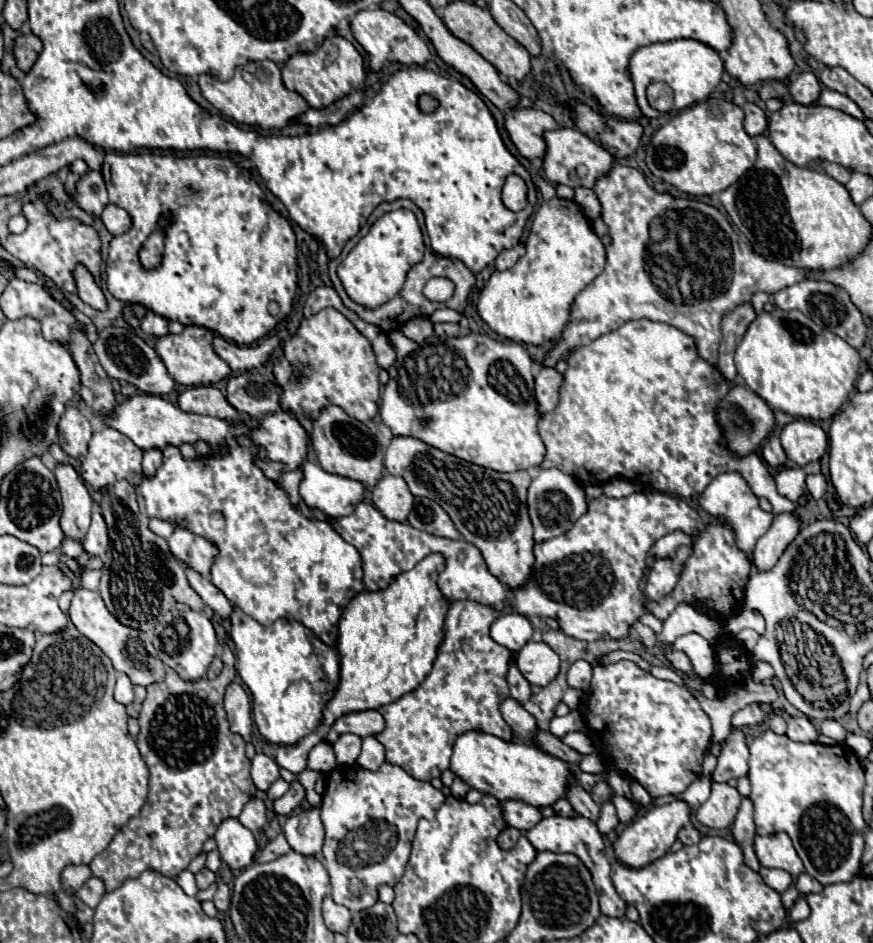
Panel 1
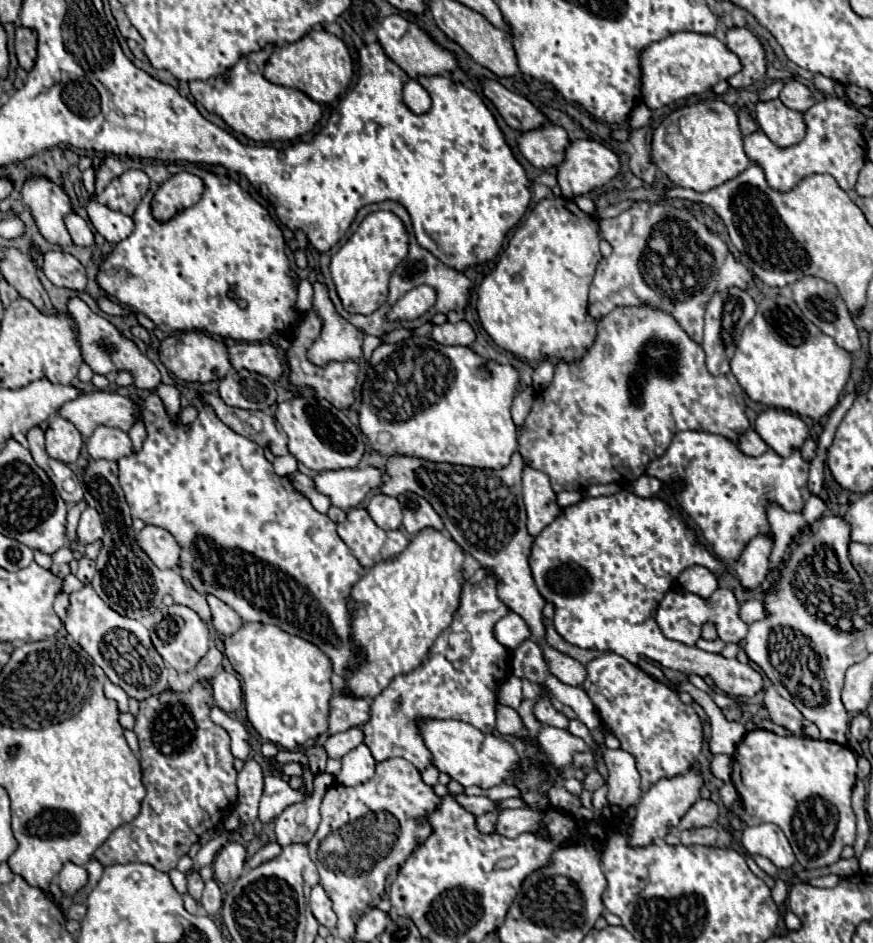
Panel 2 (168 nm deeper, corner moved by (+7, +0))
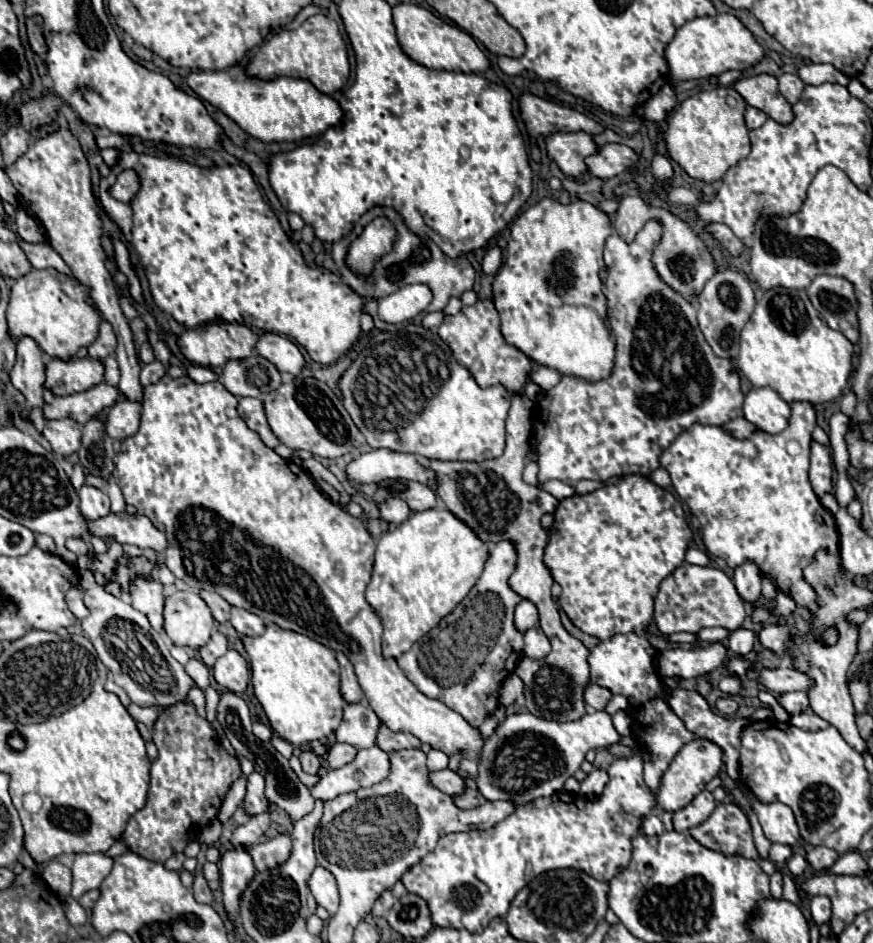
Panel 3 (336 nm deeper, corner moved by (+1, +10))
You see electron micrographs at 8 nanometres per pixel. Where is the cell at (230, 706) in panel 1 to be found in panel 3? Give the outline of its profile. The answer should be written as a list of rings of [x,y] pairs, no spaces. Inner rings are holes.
[[[229,648],[227,654],[223,654],[221,658],[217,658],[213,666],[213,674],[221,688],[235,692],[235,694],[245,692],[249,684],[249,666],[245,658],[233,648]]]

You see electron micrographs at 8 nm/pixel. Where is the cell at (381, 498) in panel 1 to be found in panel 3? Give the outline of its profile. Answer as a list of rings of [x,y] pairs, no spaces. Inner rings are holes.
[[[389,498],[389,500],[385,500],[383,504],[379,504],[379,512],[381,512],[381,518],[387,520],[389,524],[401,524],[411,514],[409,506],[401,498]]]

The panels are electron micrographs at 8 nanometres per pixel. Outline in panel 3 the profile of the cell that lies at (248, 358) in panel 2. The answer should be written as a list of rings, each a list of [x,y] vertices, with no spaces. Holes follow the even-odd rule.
[[[273,332],[261,334],[255,350],[257,350],[257,354],[261,354],[269,362],[273,362],[279,372],[289,372],[289,374],[297,376],[305,366],[305,358],[303,358],[299,346],[295,342],[291,342],[289,338],[273,334]]]

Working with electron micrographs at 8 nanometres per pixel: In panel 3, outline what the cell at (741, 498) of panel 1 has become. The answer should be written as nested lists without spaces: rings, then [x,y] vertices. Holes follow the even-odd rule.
[[[791,402],[789,406],[789,426],[773,436],[767,432],[753,432],[749,438],[737,440],[719,426],[693,424],[661,454],[661,466],[669,472],[679,498],[689,506],[693,516],[699,518],[703,544],[709,554],[723,558],[731,568],[749,560],[755,562],[761,574],[775,582],[779,592],[791,596],[797,606],[811,608],[817,602],[817,594],[803,578],[803,570],[813,562],[819,550],[839,552],[839,532],[833,514],[821,506],[809,484],[809,444],[811,432],[817,426],[815,408],[811,402]]]

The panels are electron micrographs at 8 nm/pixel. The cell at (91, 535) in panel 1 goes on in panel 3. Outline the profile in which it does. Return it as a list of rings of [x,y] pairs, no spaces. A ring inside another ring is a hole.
[[[83,484],[79,488],[79,498],[81,498],[81,512],[85,518],[95,520],[109,514],[109,496],[103,490]]]

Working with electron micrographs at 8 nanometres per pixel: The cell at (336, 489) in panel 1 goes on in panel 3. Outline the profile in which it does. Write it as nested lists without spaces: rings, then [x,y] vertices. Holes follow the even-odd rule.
[[[387,448],[371,450],[359,456],[347,466],[347,474],[355,486],[361,482],[381,482],[387,478],[423,482],[429,488],[437,486],[435,472],[427,468],[417,454],[405,454]]]

